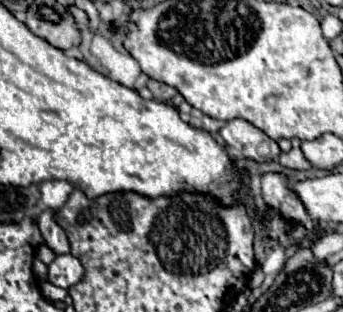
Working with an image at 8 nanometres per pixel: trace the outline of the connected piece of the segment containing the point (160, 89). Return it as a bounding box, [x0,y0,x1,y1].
[148,80,178,102]

